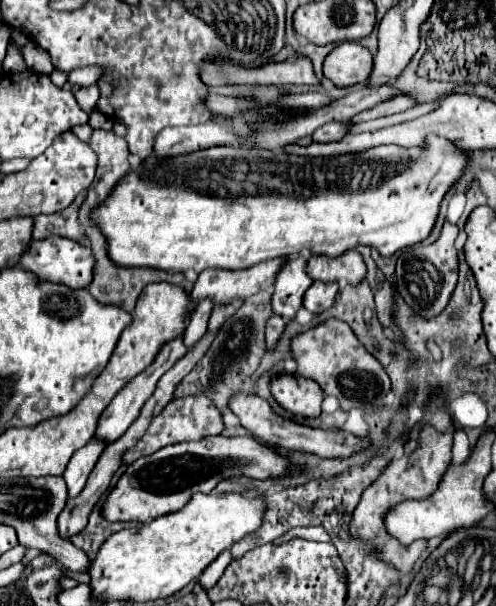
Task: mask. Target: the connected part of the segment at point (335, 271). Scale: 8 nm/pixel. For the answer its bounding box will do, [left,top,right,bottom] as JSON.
[307,249,367,285]

